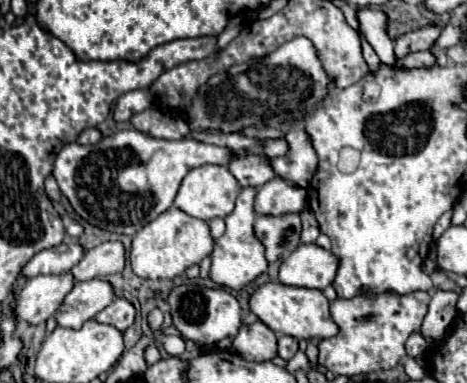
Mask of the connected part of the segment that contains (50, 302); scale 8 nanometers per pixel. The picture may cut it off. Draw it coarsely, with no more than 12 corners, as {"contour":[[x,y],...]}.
{"contour":[[72,273],[28,279],[16,317],[32,325],[56,313]]}

